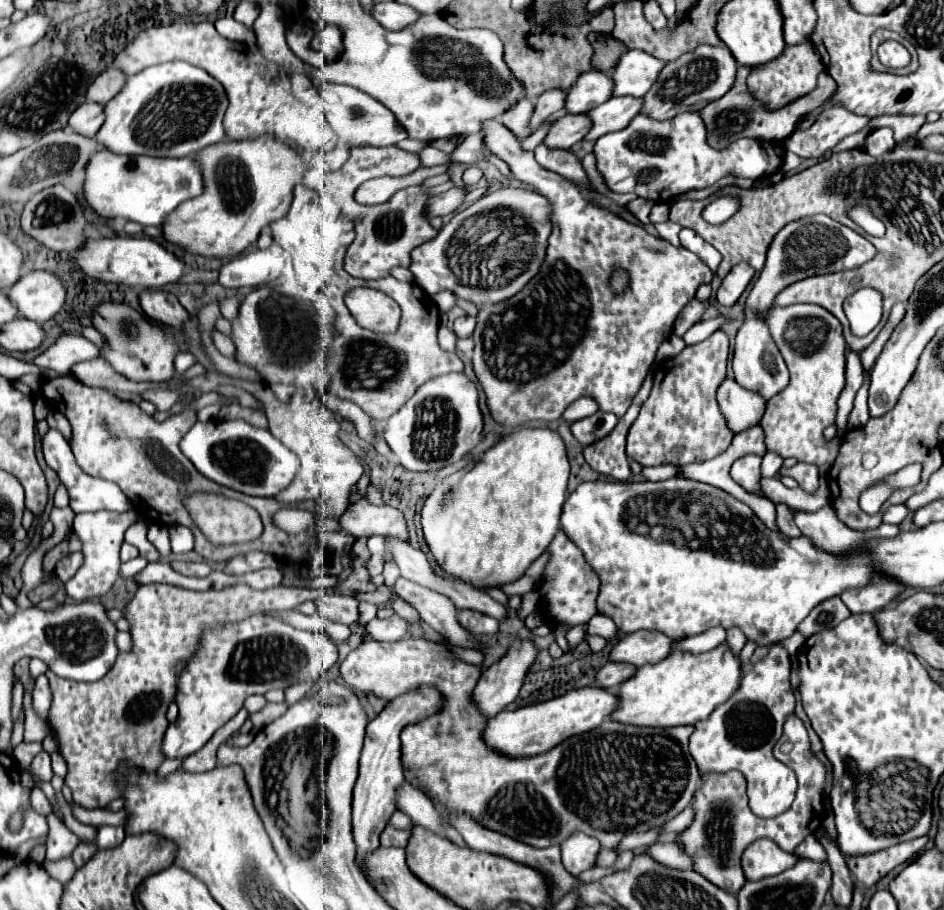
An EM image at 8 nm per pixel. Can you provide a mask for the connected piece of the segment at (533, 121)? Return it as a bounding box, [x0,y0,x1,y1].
[529,89,567,131]

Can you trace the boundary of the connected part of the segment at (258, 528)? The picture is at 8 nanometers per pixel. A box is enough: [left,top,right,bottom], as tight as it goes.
[183,493,263,545]

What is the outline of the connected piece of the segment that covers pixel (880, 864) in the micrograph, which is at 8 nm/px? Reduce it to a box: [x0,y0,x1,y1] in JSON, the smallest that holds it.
[845,837,927,887]

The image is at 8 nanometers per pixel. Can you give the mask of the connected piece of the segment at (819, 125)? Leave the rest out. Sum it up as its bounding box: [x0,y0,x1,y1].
[785,105,869,159]

